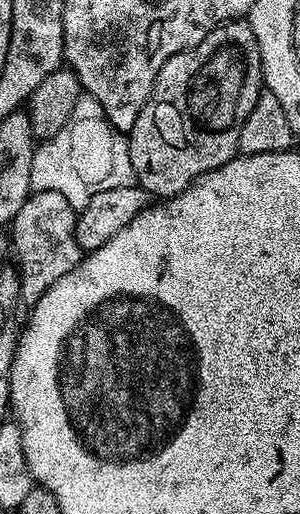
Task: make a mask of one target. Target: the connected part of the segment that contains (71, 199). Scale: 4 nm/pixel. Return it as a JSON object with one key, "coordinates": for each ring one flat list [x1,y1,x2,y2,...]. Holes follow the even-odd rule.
{"coordinates":[[72,121,50,140,42,141,36,147,33,168,30,170,30,182,34,191,54,190,64,195,65,200,76,210,83,209,95,194,132,185,134,181,135,171,129,156,127,164,111,164,111,176,107,176,107,164,99,160,99,152,75,140,75,123],[107,180,111,180,111,184,107,184]]}

